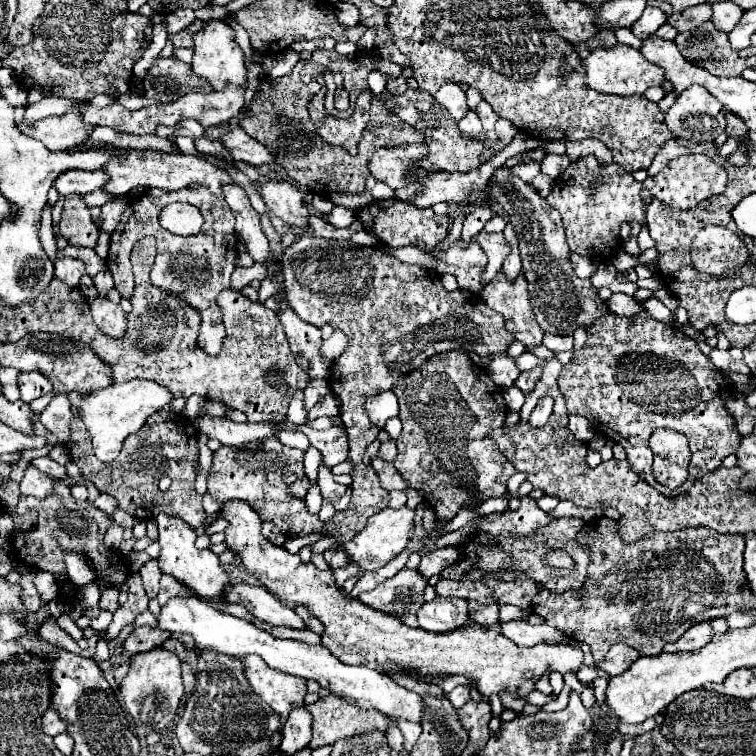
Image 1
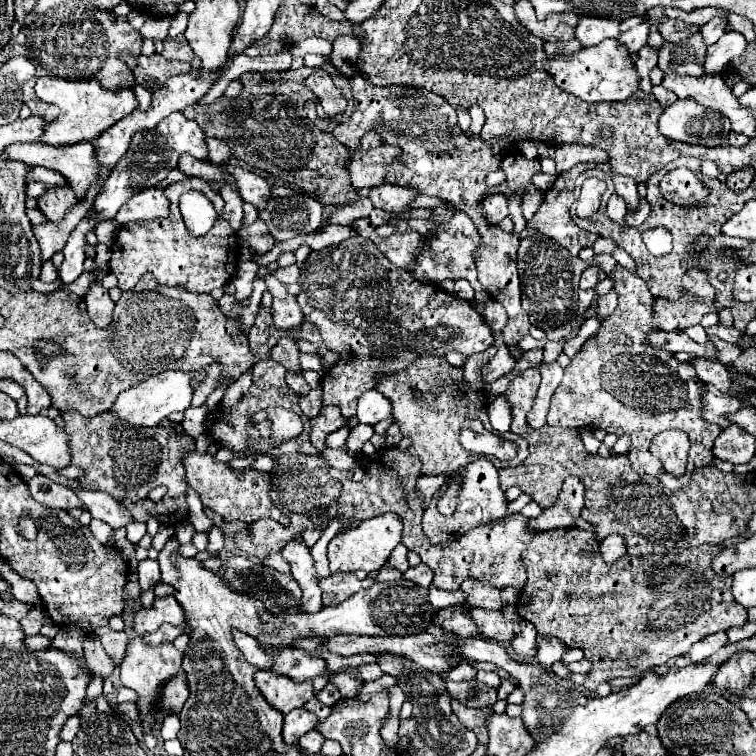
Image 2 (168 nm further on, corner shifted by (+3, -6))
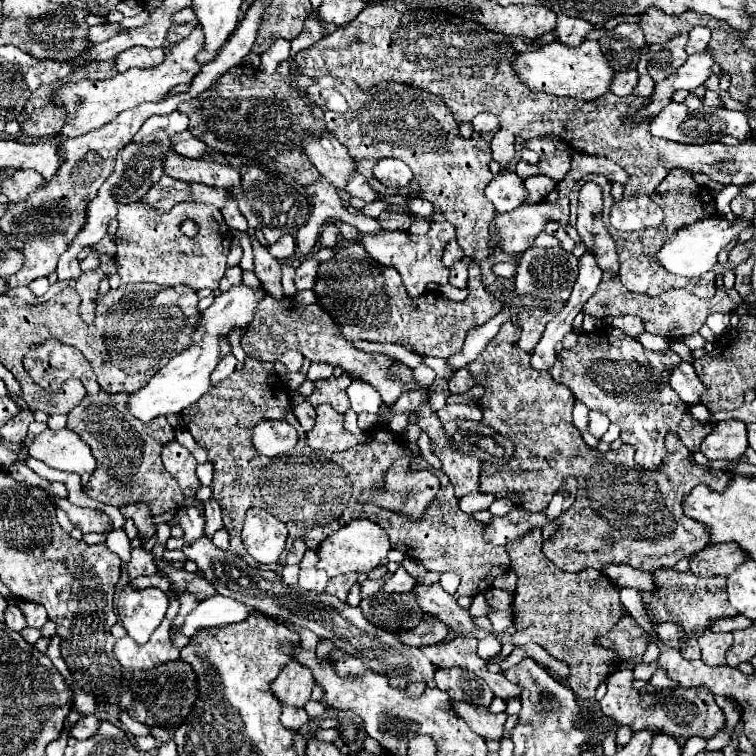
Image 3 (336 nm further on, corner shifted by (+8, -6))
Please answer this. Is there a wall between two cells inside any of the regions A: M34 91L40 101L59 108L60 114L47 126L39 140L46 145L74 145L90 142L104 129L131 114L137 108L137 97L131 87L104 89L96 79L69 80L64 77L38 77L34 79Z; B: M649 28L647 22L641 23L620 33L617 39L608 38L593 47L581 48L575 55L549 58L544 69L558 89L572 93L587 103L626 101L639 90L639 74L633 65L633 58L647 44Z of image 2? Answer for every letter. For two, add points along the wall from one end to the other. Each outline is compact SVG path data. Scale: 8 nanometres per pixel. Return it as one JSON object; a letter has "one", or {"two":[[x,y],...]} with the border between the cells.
{"A":"one","B":{"two":[[617,38],[618,42],[632,58]]}}

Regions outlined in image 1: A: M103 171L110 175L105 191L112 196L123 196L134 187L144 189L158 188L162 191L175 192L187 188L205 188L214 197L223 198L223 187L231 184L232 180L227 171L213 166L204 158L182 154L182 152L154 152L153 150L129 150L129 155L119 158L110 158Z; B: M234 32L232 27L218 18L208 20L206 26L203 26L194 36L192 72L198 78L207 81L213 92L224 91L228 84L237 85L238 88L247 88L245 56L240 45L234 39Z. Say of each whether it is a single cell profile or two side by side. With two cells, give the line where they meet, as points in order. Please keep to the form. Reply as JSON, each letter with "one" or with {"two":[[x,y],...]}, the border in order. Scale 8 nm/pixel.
{"A":"one","B":"one"}

